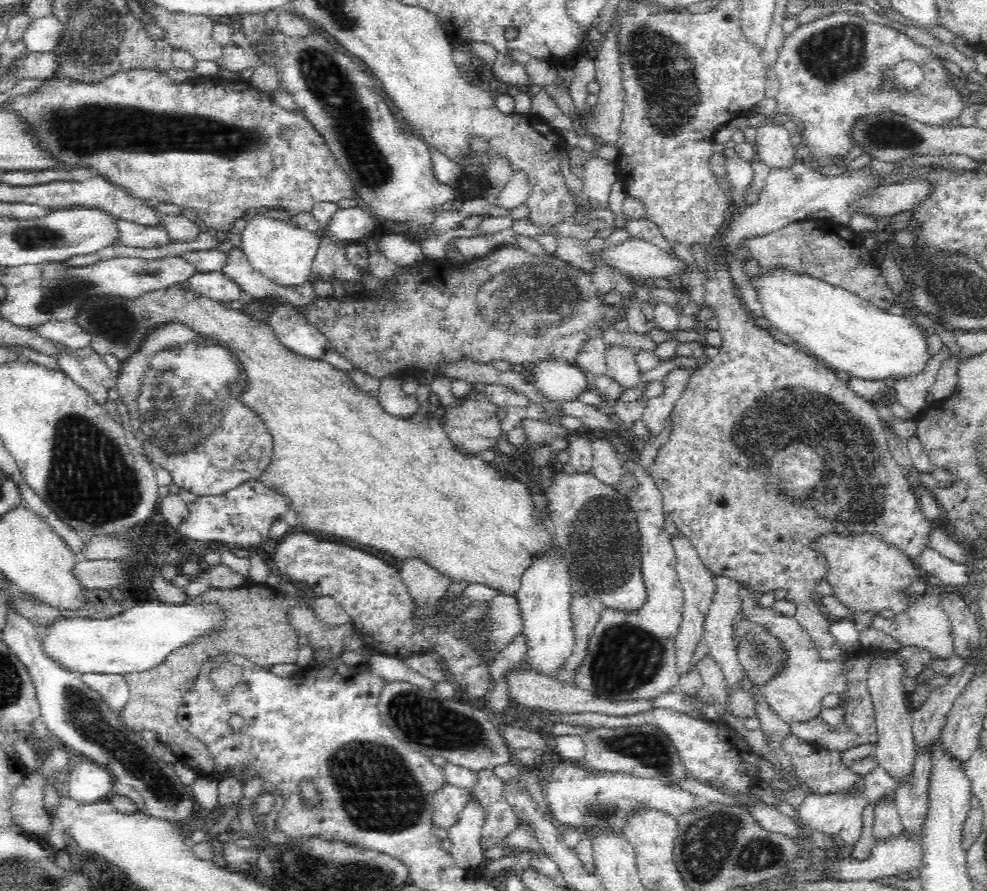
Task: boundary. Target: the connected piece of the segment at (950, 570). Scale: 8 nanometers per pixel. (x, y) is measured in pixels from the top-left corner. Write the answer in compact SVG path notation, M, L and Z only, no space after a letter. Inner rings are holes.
M928 546L913 559L913 563L923 575L938 576L945 585L957 588L968 586L968 565L956 563Z

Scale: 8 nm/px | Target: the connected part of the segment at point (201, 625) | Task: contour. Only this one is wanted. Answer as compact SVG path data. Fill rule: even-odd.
M158 600L138 603L112 618L81 618L56 615L52 624L37 628L42 653L70 673L124 675L158 666L172 650L222 626L221 612L215 606L164 604Z

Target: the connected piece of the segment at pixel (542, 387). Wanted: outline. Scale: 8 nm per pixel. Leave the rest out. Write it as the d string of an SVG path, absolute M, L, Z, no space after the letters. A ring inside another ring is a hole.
M548 357L547 359L540 359L539 361L529 362L524 364L525 374L524 376L529 381L531 388L539 394L541 401L538 403L540 408L540 420L542 424L546 426L560 426L562 424L562 418L566 418L564 413L564 406L566 404L572 404L572 402L578 402L582 398L584 392L593 390L592 382L588 378L587 374L576 365L575 361L568 361L568 359L554 359L554 357Z

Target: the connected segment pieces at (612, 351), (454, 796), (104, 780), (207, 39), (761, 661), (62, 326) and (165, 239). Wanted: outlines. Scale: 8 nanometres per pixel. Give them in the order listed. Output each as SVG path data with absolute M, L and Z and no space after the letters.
M605 344L607 375L622 385L624 390L632 388L642 375L634 357L635 352L624 345Z
M443 785L433 796L434 812L431 818L433 827L448 830L460 820L462 810L475 802L479 804L478 797L471 789L465 789L454 785Z
M77 757L68 775L67 795L81 804L103 800L111 792L113 780L110 773L89 760Z
M138 2L142 7L154 17L154 22L164 30L164 41L170 43L174 49L178 48L183 51L188 51L196 60L212 60L215 61L221 56L223 47L220 46L214 39L212 34L211 17L204 15L184 15L180 13L171 13L164 8L159 8L151 2Z
M739 617L735 624L737 660L749 680L762 686L784 664L778 639L770 637L760 625Z
M48 319L38 323L33 331L48 340L58 343L62 347L77 350L89 346L90 337L72 320Z
M119 220L120 240L118 244L132 246L132 248L162 248L168 244L174 244L170 234L164 227L148 227Z

